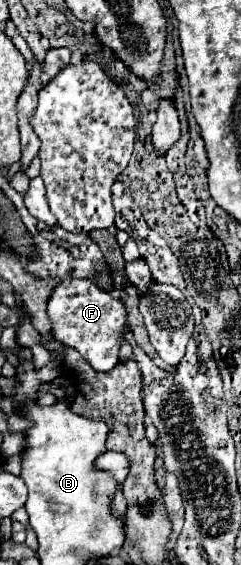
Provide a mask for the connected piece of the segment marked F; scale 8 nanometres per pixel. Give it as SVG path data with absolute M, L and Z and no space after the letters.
M87 278L59 284L49 298L49 320L53 324L53 336L65 346L73 346L97 372L109 372L119 362L119 338L127 322L127 312L121 300L113 298Z

